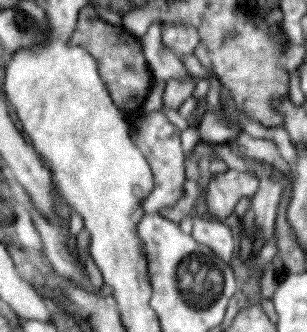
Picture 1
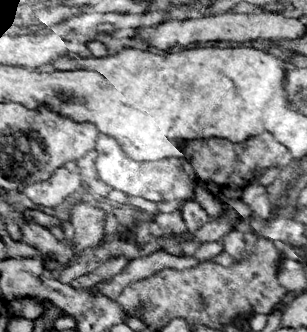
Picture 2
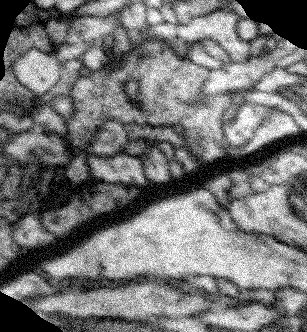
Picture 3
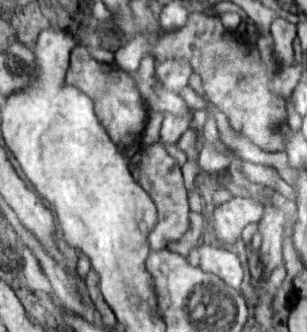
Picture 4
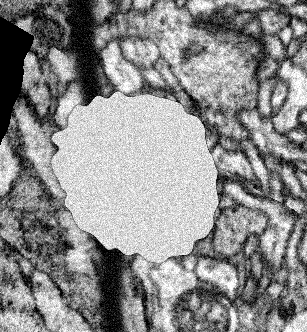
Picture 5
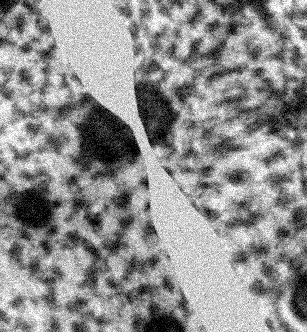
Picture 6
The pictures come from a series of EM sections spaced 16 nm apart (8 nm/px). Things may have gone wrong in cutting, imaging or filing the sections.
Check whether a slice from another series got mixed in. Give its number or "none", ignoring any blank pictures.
6

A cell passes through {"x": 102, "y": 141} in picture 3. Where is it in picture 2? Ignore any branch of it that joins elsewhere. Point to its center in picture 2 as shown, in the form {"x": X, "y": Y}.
{"x": 238, "y": 244}

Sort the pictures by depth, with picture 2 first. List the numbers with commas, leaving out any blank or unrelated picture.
2, 4, 1, 5, 3

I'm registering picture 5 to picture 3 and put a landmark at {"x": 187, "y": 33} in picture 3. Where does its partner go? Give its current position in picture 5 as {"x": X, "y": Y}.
{"x": 284, "y": 69}

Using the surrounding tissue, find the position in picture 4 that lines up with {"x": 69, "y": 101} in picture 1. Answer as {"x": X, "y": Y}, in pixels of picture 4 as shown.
{"x": 67, "y": 142}

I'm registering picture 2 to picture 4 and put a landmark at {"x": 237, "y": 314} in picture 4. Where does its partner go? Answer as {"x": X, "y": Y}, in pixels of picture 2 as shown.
{"x": 2, "y": 177}

